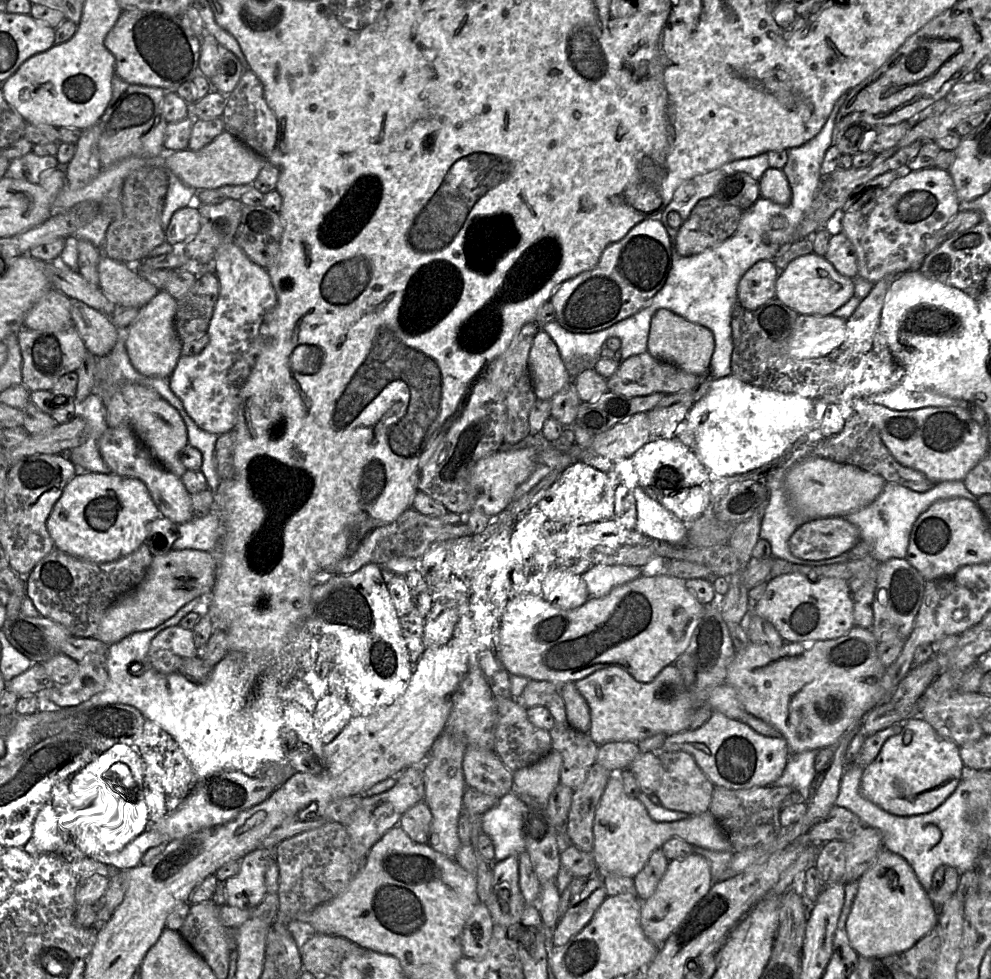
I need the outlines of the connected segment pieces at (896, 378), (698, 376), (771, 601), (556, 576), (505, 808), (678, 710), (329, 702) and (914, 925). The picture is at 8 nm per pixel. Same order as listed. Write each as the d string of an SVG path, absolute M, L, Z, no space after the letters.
M873 351L862 377L853 386L846 386L840 392L840 401L862 399L876 393L887 392L901 384L904 370L895 362L883 362Z
M662 310L651 321L649 354L665 366L697 381L712 382L712 358L715 351L713 333L706 327L692 323L672 312Z
M799 573L769 578L763 596L751 602L750 612L771 622L783 640L789 643L836 639L855 626L848 581L841 578L810 580Z
M553 568L543 579L540 595L557 602L572 602L580 606L588 598L581 575L574 569Z
M510 791L495 806L480 815L481 832L487 834L494 845L494 862L512 855L518 857L526 850L522 836L526 811L526 803Z
M668 665L648 683L636 681L620 666L609 666L575 678L572 684L588 703L591 723L589 736L598 745L635 742L657 734L672 735L689 729L693 713L690 692L676 666Z
M328 692L312 711L317 730L324 740L331 740L353 716L353 707L346 695Z
M882 849L875 862L858 880L857 894L846 921L846 933L860 956L883 958L911 948L936 927L938 915L928 892L908 862Z

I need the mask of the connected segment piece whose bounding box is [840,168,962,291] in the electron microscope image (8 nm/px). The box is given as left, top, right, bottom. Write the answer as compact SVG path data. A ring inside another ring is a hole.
M948 170L909 171L860 210L840 214L841 232L852 242L859 258L860 277L873 285L883 282L888 291L907 277L918 274L927 255L927 240L962 210Z

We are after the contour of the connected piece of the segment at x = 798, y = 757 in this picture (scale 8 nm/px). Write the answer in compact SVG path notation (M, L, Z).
M807 750L791 754L783 774L770 786L790 786L800 792L807 803L814 792L814 782L818 775L814 767L817 752Z

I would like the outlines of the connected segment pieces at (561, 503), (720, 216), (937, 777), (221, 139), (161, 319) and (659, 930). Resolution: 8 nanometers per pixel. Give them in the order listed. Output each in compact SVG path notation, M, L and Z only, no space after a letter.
M586 466L553 493L545 495L537 506L548 519L567 524L588 524L608 520L614 516L616 488L616 481L603 471Z
M715 196L700 200L678 230L677 252L690 257L721 244L736 232L742 213Z
M920 717L910 718L902 725L901 732L890 737L877 757L864 768L861 792L866 799L895 816L926 814L941 806L956 790L964 769L960 747L952 740L942 737L932 725Z
M225 130L200 150L163 150L162 155L166 156L166 166L172 173L196 191L252 184L267 160Z
M165 290L145 304L125 331L126 350L131 364L137 372L145 376L169 378L181 357L182 342L179 339L174 317L176 300Z
M694 853L686 858L670 860L653 895L641 900L640 923L647 938L660 948L692 908L708 893L712 884L710 864L704 856Z

